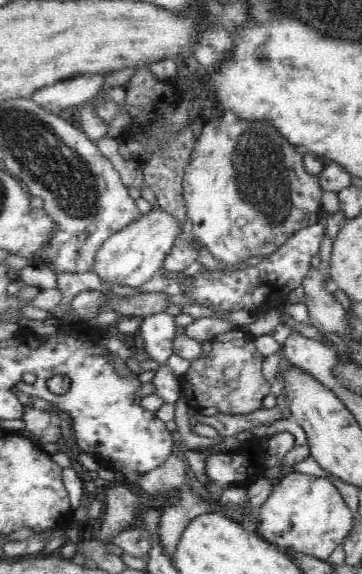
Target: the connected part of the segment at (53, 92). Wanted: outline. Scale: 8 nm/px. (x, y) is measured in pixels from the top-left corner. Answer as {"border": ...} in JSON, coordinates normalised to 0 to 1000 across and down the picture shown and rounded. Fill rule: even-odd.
{"border":[[[229,129],[102,155],[88,172],[119,190],[160,197],[249,174],[282,153],[296,129]]]}

